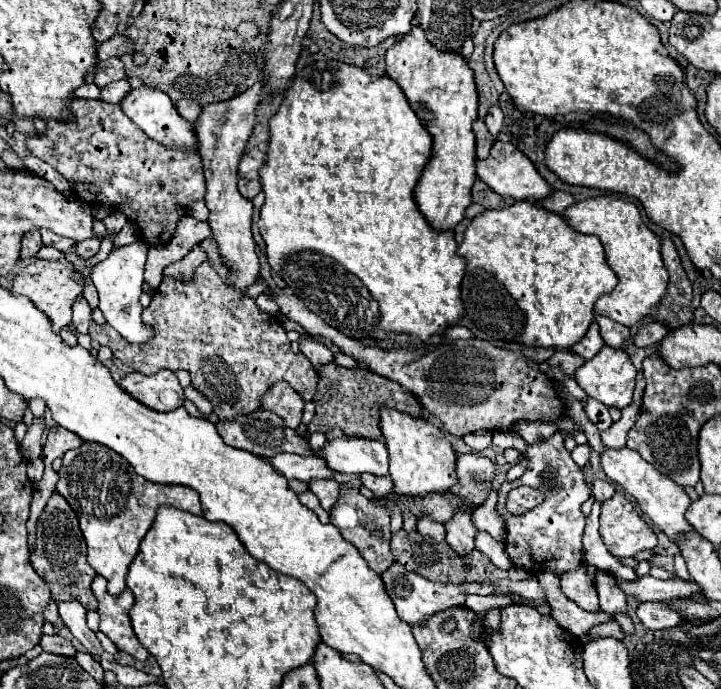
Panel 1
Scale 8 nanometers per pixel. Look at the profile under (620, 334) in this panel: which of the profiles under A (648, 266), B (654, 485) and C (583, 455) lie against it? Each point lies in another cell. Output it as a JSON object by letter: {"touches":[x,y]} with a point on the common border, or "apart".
{"A":{"touches":[613,320]},"B":"apart","C":"apart"}

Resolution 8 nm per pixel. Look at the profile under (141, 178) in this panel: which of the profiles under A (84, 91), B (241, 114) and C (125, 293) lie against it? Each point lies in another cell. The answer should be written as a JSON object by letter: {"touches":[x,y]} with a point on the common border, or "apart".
{"A":{"touches":[87,99]},"B":{"touches":[204,175]},"C":{"touches":[145,242]}}

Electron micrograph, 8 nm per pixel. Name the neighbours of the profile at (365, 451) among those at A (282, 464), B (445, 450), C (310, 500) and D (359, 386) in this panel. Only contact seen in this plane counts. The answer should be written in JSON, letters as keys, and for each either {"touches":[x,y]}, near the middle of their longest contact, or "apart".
{"A":{"touches":[326,462]},"B":{"touches":[388,453]},"C":"apart","D":{"touches":[362,437]}}

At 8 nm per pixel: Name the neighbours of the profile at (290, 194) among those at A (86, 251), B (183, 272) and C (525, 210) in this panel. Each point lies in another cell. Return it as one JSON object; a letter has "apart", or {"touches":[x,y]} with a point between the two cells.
{"A":"apart","B":"apart","C":{"touches":[462,276]}}

